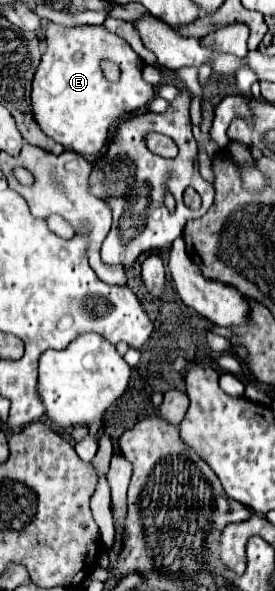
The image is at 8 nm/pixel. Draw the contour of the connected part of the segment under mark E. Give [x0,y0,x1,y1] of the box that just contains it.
[30,24,156,154]

